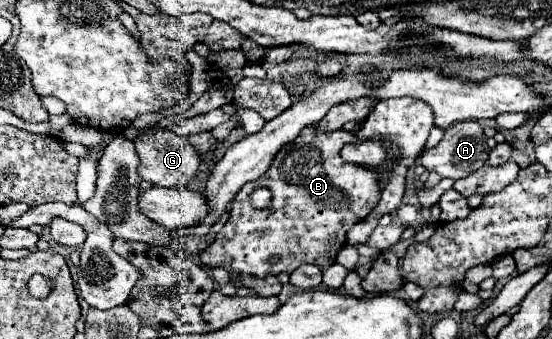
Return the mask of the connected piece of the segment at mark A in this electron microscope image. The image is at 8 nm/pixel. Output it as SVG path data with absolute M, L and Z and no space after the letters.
M462 121L462 123L456 123L456 125L448 127L444 131L444 139L440 141L440 145L436 145L434 149L424 151L418 157L418 163L424 165L428 171L434 171L442 177L462 179L462 177L468 177L470 173L478 171L488 161L488 153L490 153L490 149L486 145L486 137L484 137L484 131L482 131L480 123Z

